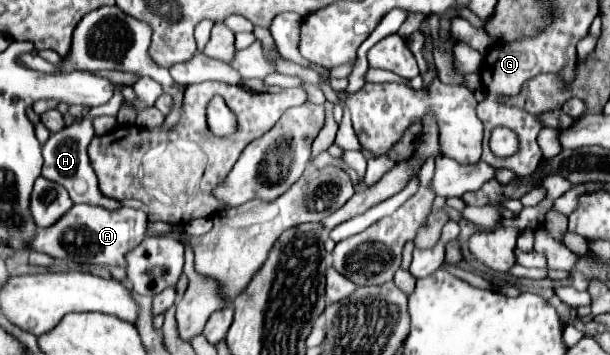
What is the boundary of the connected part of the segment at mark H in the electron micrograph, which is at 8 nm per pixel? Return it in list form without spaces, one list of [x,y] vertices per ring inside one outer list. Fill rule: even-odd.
[[[79,122],[79,124],[73,124],[69,128],[63,128],[55,134],[51,134],[47,144],[43,146],[43,160],[45,160],[43,176],[47,180],[63,184],[75,204],[89,204],[89,206],[101,206],[105,210],[119,210],[121,202],[103,196],[97,188],[97,176],[95,176],[95,172],[89,164],[89,156],[87,156],[87,146],[93,136],[95,136],[93,126],[89,122]]]

